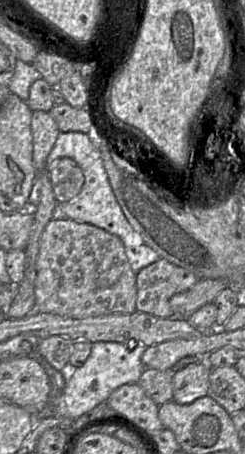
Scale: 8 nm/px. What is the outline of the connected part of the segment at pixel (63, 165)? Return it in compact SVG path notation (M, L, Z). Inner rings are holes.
M63 157L51 164L50 181L57 203L64 203L78 195L84 175L73 159Z

